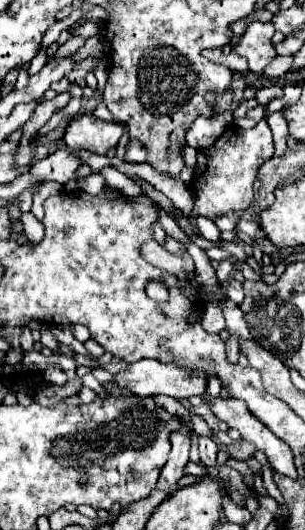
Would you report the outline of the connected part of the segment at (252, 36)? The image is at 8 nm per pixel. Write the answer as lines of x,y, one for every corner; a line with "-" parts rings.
251,22
241,36
237,54
247,58
251,72
261,72
277,56
275,46
271,42
273,34
273,22

